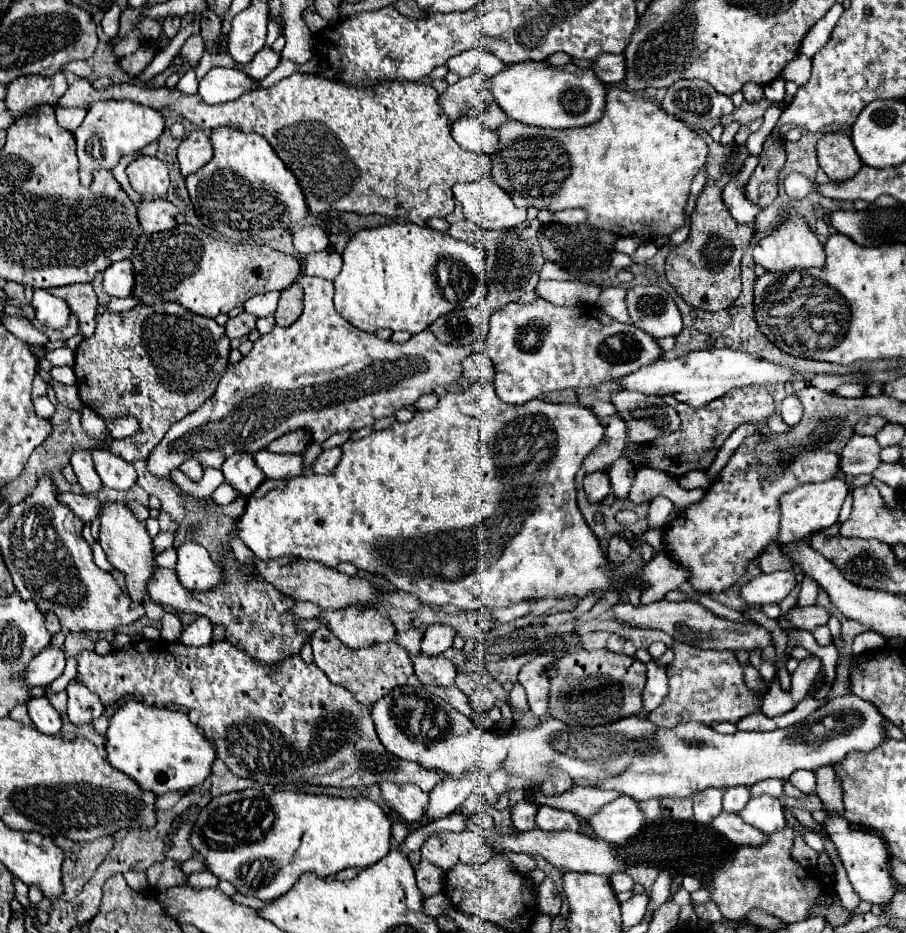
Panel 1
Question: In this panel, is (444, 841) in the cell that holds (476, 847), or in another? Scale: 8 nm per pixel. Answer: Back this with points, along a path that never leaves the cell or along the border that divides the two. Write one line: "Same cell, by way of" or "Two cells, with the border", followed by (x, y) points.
Same cell, by way of (469, 841)

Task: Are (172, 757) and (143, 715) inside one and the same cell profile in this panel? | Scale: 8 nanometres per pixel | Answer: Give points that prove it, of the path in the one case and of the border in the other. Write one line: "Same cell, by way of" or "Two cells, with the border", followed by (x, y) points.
Same cell, by way of (170, 759)

